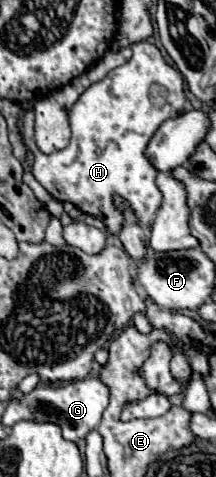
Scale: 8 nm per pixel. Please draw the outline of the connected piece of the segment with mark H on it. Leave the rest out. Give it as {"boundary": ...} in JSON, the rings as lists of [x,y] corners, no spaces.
{"boundary":[[[137,42],[131,46],[133,50],[133,58],[127,60],[123,66],[117,66],[115,70],[111,70],[101,82],[91,84],[81,98],[73,104],[71,112],[69,112],[69,122],[71,122],[71,144],[67,148],[63,148],[61,152],[53,152],[53,154],[43,154],[33,138],[33,110],[25,112],[23,118],[23,132],[25,132],[25,144],[31,150],[35,162],[33,162],[33,170],[31,174],[35,176],[35,180],[59,202],[71,202],[75,204],[81,212],[91,214],[99,220],[103,220],[107,234],[119,234],[123,228],[123,212],[113,204],[115,196],[121,196],[123,202],[127,202],[129,210],[137,216],[137,222],[143,228],[151,228],[153,226],[153,218],[155,212],[161,206],[161,190],[155,184],[157,178],[157,168],[147,160],[145,156],[145,148],[151,140],[151,136],[155,134],[155,130],[171,116],[175,116],[177,112],[183,110],[185,106],[185,92],[183,92],[183,76],[169,66],[163,60],[163,54],[159,52],[159,48],[151,42]]]}

